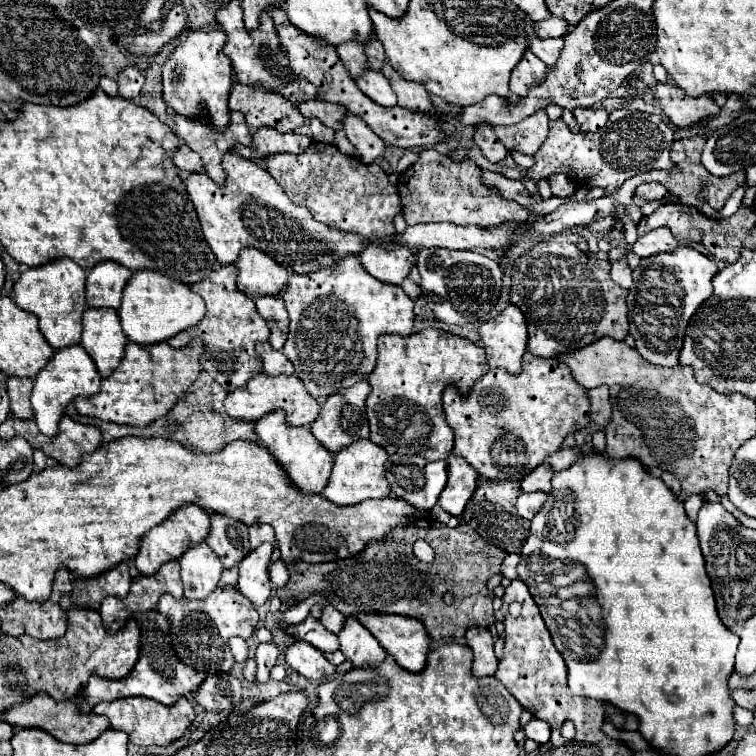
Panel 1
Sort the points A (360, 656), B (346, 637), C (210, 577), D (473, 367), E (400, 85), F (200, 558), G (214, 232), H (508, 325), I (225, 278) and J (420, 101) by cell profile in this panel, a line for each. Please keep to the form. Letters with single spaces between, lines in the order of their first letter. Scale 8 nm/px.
A B
C F
D
E J
G
H
I

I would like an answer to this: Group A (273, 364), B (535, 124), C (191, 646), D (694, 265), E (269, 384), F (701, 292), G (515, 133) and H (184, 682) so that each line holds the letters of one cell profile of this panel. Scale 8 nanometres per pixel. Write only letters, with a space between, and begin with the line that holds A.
A
B G
C
D F
E
H

